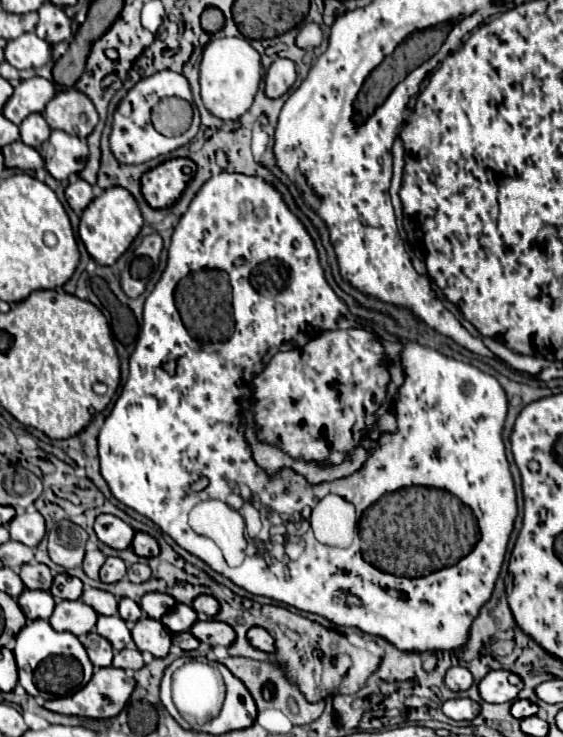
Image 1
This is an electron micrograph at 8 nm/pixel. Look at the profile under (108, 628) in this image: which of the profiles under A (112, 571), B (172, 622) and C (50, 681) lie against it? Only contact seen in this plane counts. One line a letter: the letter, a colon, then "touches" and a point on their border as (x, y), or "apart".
A: apart
B: apart
C: apart

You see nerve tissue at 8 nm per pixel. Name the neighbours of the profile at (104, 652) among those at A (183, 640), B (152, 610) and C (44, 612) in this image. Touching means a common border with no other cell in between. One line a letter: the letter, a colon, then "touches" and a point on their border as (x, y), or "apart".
A: apart
B: apart
C: apart

